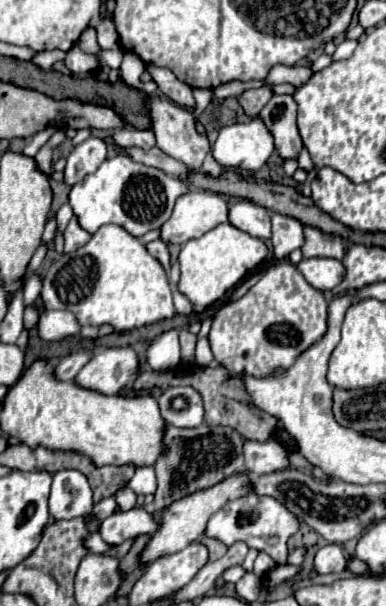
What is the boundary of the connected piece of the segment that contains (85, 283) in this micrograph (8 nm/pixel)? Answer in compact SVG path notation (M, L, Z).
M115 224L101 226L85 246L81 246L79 250L75 250L71 254L63 254L59 260L55 260L49 266L49 270L43 278L41 300L47 310L73 312L81 326L111 324L119 332L129 332L129 330L135 330L135 328L141 328L147 324L155 324L159 320L175 316L171 288L169 288L163 266L159 264L157 258L153 258L145 250L145 244L139 238L129 236L123 228L117 228Z

